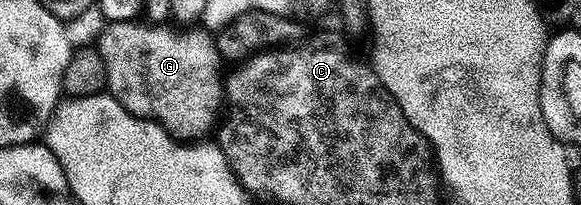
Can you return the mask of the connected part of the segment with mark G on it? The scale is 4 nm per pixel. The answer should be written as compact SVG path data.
M135 20L111 22L97 37L97 47L105 62L106 91L115 97L117 103L125 106L125 110L142 120L159 124L180 142L195 142L206 137L203 135L220 123L225 108L225 72L219 69L221 57L218 43L210 31L198 32L195 26L184 27L187 29L182 32L179 28L167 28L171 26L163 22L139 23Z

